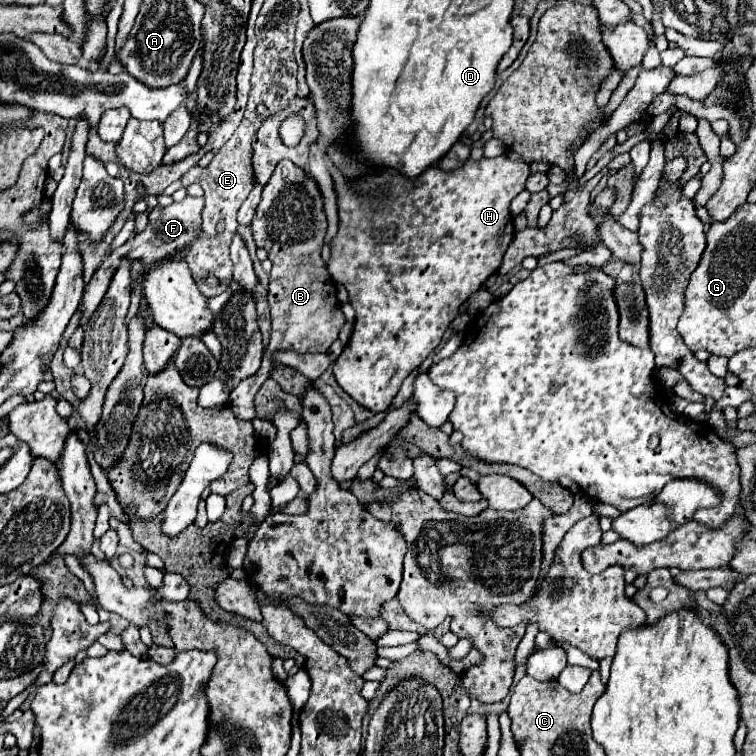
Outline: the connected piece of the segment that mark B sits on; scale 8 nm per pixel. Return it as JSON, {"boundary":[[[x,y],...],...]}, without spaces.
{"boundary":[[[280,161],[262,191],[262,201],[252,219],[256,245],[266,249],[268,259],[272,261],[268,289],[268,303],[272,311],[272,337],[264,351],[260,369],[252,377],[240,381],[238,387],[234,387],[230,393],[230,407],[242,419],[254,419],[252,401],[256,391],[270,377],[270,371],[276,365],[276,351],[326,353],[328,347],[338,339],[338,333],[346,323],[342,307],[336,299],[336,285],[332,283],[320,257],[326,229],[328,221],[318,183],[292,161]]]}

